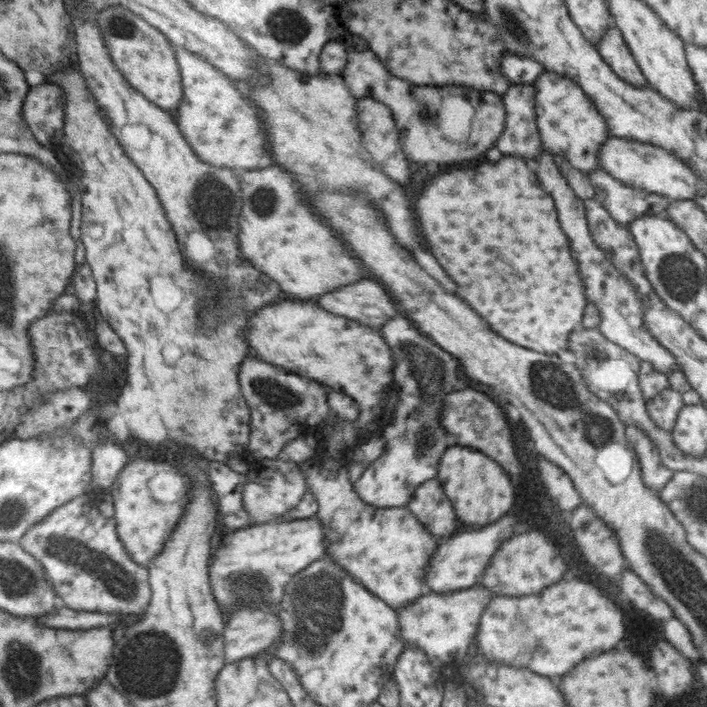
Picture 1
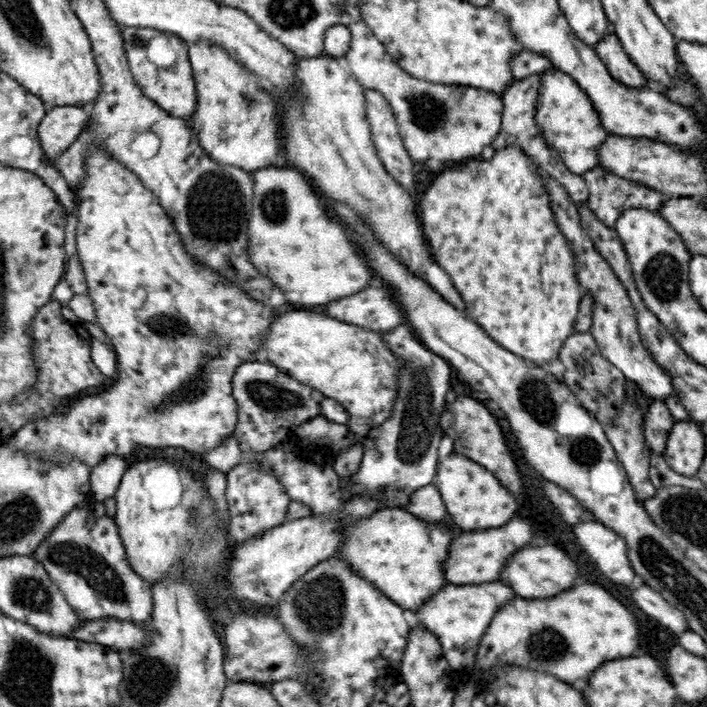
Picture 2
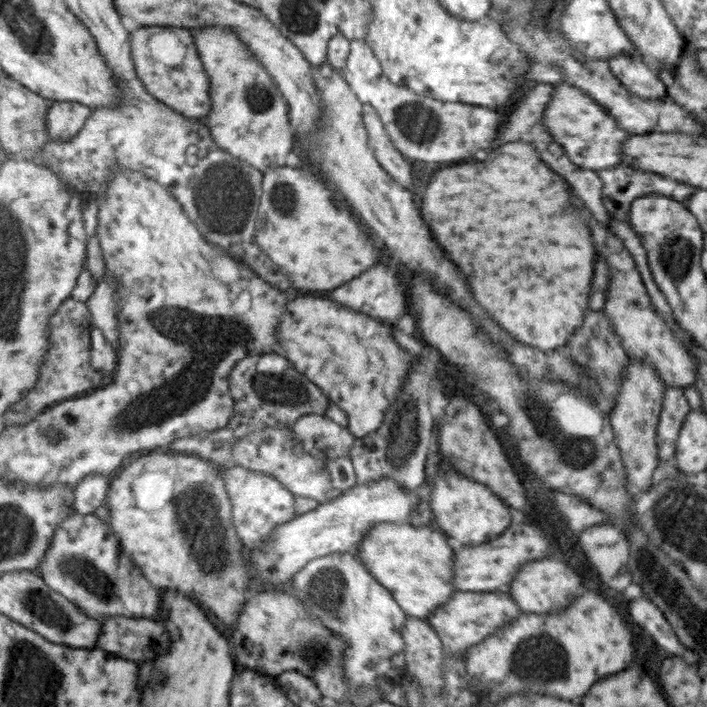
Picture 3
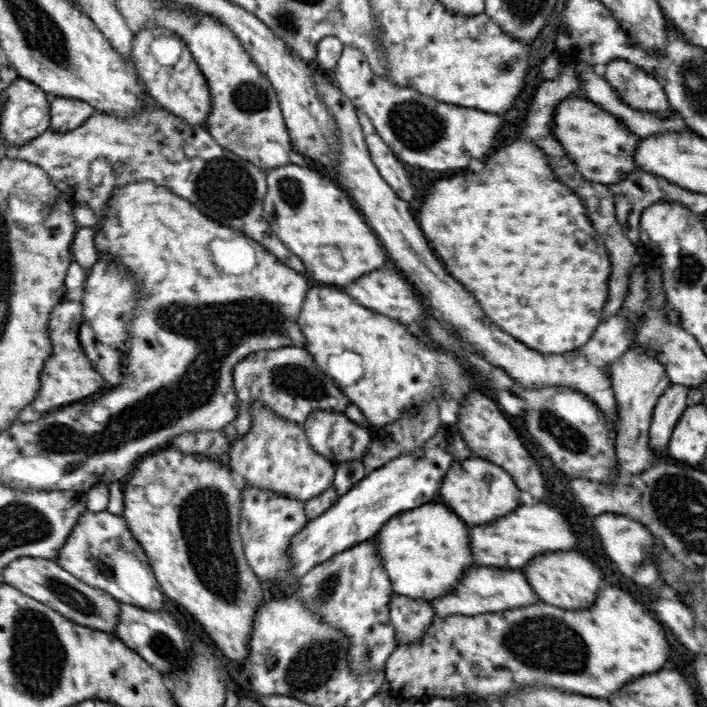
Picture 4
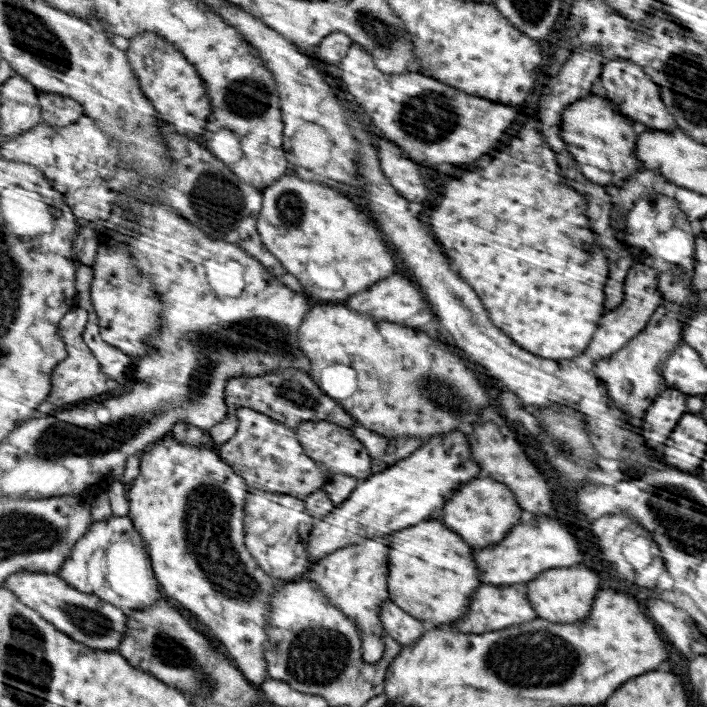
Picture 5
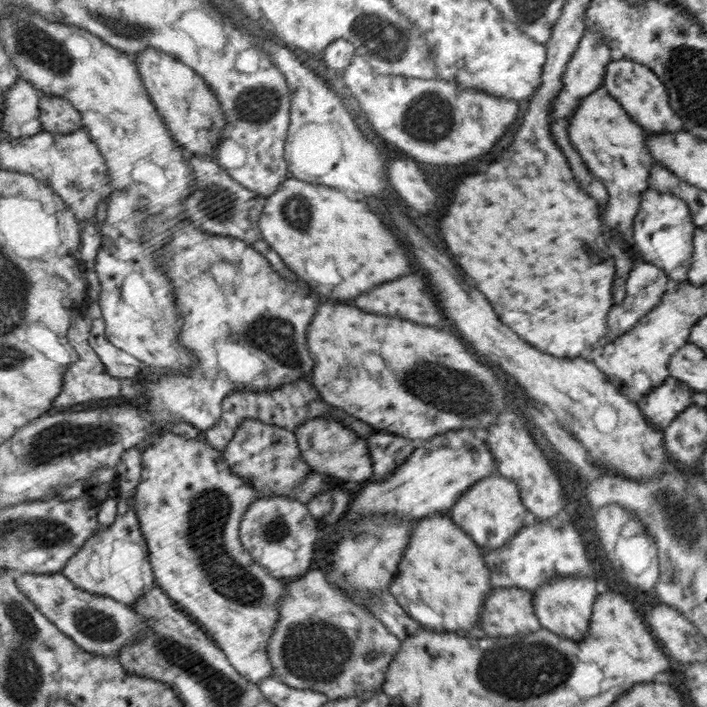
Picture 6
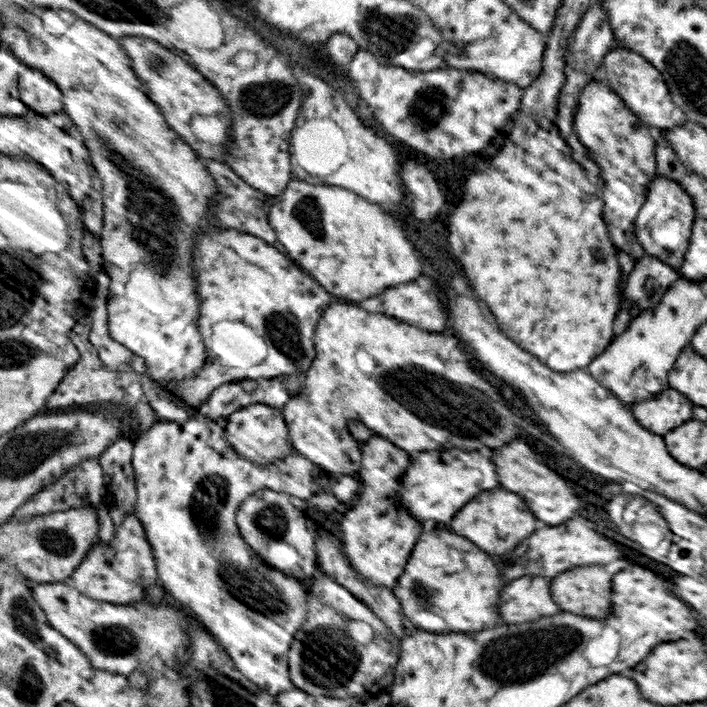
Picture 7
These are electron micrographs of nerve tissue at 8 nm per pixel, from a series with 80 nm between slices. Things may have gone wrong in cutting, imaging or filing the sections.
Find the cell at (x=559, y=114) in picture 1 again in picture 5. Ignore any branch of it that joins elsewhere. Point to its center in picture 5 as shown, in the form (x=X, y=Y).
(x=604, y=141)

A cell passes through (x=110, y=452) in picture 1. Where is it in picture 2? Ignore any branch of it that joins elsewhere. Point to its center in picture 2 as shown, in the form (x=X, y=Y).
(x=107, y=477)

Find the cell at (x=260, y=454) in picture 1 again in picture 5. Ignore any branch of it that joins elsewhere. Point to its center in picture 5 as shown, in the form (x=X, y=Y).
(x=290, y=396)

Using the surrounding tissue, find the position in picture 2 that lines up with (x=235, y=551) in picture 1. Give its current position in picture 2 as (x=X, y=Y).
(x=227, y=561)

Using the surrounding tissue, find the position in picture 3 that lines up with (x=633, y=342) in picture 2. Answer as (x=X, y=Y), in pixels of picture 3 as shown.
(x=645, y=326)

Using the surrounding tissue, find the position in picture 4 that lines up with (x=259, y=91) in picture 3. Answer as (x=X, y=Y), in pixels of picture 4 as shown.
(x=252, y=93)

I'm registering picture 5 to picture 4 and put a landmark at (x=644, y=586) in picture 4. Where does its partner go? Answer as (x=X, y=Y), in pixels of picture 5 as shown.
(x=633, y=588)

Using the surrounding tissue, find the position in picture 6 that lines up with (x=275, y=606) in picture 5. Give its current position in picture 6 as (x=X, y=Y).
(x=271, y=602)

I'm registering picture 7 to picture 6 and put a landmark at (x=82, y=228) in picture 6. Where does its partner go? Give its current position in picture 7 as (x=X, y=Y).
(x=84, y=217)

